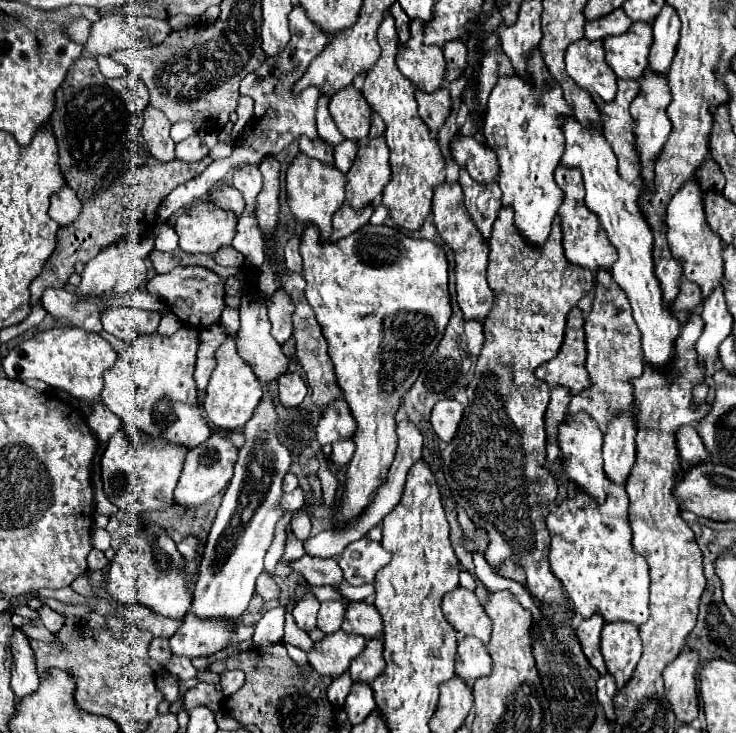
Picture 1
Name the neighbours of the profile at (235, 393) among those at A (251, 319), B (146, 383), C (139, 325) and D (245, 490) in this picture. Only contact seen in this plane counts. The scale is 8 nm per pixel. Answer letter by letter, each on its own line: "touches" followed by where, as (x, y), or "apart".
A: touches (245, 361)
B: touches (204, 416)
C: apart
D: touches (256, 406)

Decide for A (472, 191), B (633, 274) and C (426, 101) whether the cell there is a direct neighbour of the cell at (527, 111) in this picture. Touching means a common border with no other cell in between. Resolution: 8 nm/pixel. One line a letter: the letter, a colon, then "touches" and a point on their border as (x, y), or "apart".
A: touches (501, 193)
B: touches (562, 136)
C: apart

